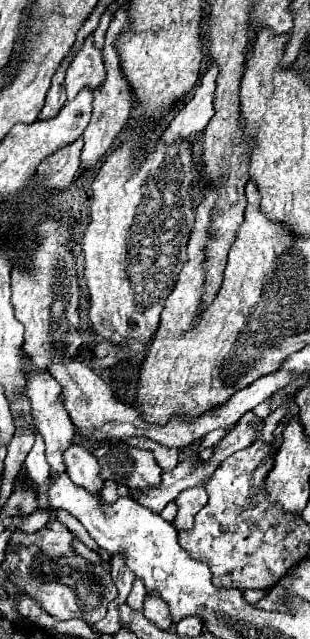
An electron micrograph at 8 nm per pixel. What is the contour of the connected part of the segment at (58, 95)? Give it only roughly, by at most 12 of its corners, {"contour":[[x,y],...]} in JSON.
{"contour":[[63,71],[53,75],[39,119],[53,117],[67,101]]}

